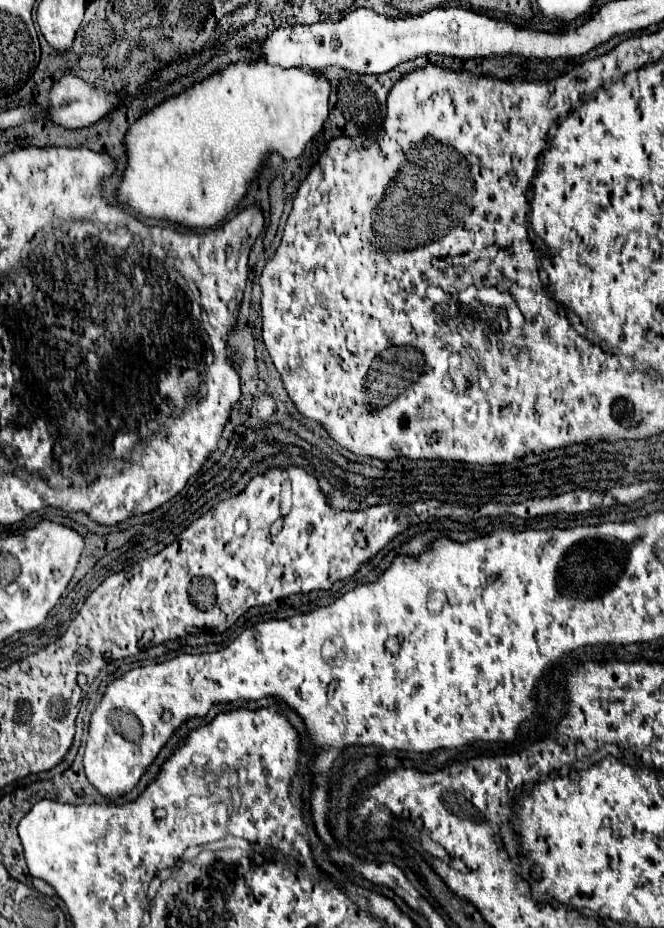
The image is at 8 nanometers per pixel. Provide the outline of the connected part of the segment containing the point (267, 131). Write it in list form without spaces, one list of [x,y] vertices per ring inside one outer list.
[[[258,58],[256,62],[238,62],[238,64],[230,64],[220,76],[210,76],[204,82],[196,82],[190,88],[186,88],[182,94],[178,94],[176,98],[170,98],[166,102],[162,102],[160,106],[156,106],[152,112],[144,114],[136,124],[130,126],[128,134],[126,134],[126,148],[128,148],[128,168],[126,174],[120,182],[118,194],[120,194],[120,202],[132,206],[134,210],[142,212],[144,216],[150,218],[168,218],[172,222],[178,224],[186,224],[186,226],[196,226],[196,228],[210,228],[220,224],[244,198],[246,194],[246,186],[250,184],[250,180],[254,180],[254,176],[260,170],[260,164],[264,162],[266,154],[280,154],[284,160],[292,160],[302,156],[304,146],[322,130],[324,120],[328,118],[328,96],[330,96],[330,82],[324,76],[316,76],[316,72],[312,70],[304,70],[304,68],[276,68],[270,66],[268,62],[264,62],[262,58]]]

